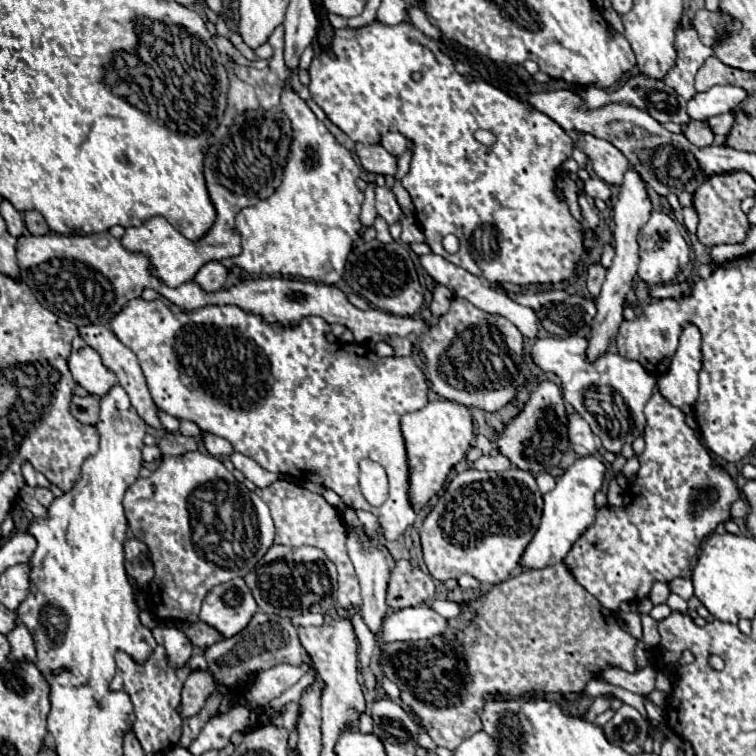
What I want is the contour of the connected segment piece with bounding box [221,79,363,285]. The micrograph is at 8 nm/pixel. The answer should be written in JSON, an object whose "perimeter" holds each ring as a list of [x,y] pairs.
{"perimeter":[[[289,79],[281,93],[281,107],[295,131],[283,183],[269,199],[239,211],[235,223],[243,239],[243,253],[221,263],[229,269],[239,265],[251,275],[295,275],[333,285],[341,279],[347,255],[363,233],[359,221],[363,191],[355,185],[361,169],[299,93],[289,87]]]}

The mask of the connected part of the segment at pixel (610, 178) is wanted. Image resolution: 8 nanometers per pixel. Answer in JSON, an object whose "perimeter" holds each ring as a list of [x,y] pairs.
{"perimeter":[[[567,131],[567,134],[573,141],[579,143],[579,149],[591,159],[593,171],[609,185],[621,185],[623,175],[629,167],[627,157],[613,147],[611,143],[597,139],[589,133],[578,133],[576,131]]]}

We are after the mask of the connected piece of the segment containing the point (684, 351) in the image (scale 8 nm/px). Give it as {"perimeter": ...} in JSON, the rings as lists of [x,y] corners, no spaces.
{"perimeter":[[[693,323],[683,327],[679,347],[671,359],[671,367],[665,375],[657,377],[659,393],[683,413],[691,413],[697,399],[697,375],[701,371],[701,333]]]}

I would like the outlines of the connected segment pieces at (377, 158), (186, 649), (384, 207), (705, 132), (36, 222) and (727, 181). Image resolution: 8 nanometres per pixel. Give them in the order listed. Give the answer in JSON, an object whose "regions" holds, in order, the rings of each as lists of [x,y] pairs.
{"regions":[[[[357,143],[355,153],[357,153],[357,157],[361,159],[361,165],[367,171],[395,177],[395,173],[397,173],[397,157],[393,153],[389,153],[387,149],[383,149],[383,145],[379,145],[379,143],[375,143],[375,145]]],[[[155,627],[153,637],[157,643],[161,643],[167,651],[167,655],[171,655],[171,663],[175,663],[175,667],[181,667],[183,663],[189,661],[191,651],[193,651],[193,643],[187,639],[187,635],[177,629],[177,627]]],[[[377,187],[375,189],[377,193],[377,213],[389,223],[397,223],[399,217],[401,217],[401,209],[399,209],[399,203],[393,195],[393,191],[389,187]]],[[[691,119],[683,133],[687,135],[687,139],[691,139],[691,143],[695,143],[697,147],[705,147],[705,145],[711,145],[713,143],[713,131],[711,127],[705,123],[705,121],[697,121],[697,119]]],[[[27,211],[25,213],[25,225],[27,225],[31,235],[47,235],[49,233],[49,227],[47,227],[47,223],[39,211]]],[[[739,171],[735,175],[715,175],[715,179],[707,179],[699,191],[695,191],[695,209],[699,213],[699,225],[697,225],[697,239],[705,247],[715,245],[733,245],[743,243],[751,225],[747,221],[747,215],[741,211],[741,201],[745,197],[753,197],[755,193],[755,181],[751,175]]]]}

